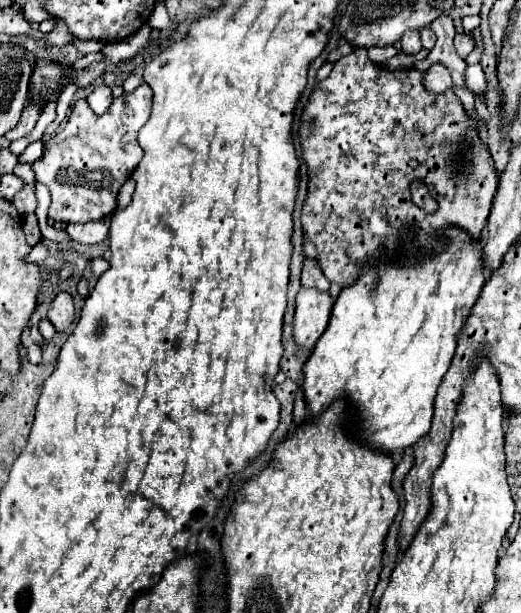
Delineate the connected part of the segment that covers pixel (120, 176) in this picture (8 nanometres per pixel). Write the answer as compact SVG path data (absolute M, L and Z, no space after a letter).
M146 83L114 99L104 115L96 115L84 97L74 103L66 127L44 143L42 157L32 163L36 181L50 189L50 217L54 221L88 223L114 213L120 187L144 157L136 137L150 117L150 103L152 93Z

